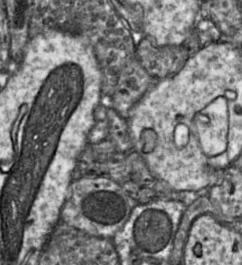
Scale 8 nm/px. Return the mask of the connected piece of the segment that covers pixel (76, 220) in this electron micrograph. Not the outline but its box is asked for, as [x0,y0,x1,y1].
[60,176,137,239]

